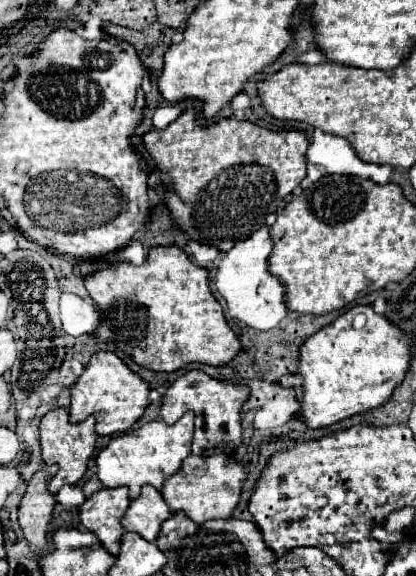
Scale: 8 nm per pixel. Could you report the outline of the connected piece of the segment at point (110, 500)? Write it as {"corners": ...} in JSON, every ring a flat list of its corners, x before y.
{"corners":[[127,487,101,489,79,507,81,523,91,533,95,533,99,541,107,547,107,551,113,555,119,553,123,535,121,519,125,517,125,511,131,505,127,493,129,493]]}

